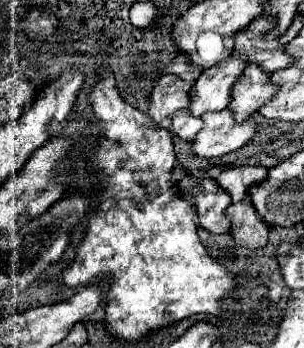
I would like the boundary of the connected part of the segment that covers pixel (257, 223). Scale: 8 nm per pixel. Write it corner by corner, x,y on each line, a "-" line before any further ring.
249,199
229,205
227,215
233,219
231,235
233,235
235,243
249,247
249,249
267,245
271,225
267,221
263,221
263,217
259,217
257,209
251,205

